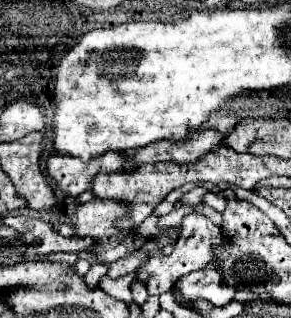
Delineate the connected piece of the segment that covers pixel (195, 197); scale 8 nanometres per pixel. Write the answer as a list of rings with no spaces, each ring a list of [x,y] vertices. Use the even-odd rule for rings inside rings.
[[[195,187],[195,189],[191,189],[189,193],[185,193],[183,195],[183,199],[177,203],[177,207],[181,205],[181,203],[187,203],[187,205],[201,205],[201,197],[207,193],[207,189],[201,189],[201,187]]]

